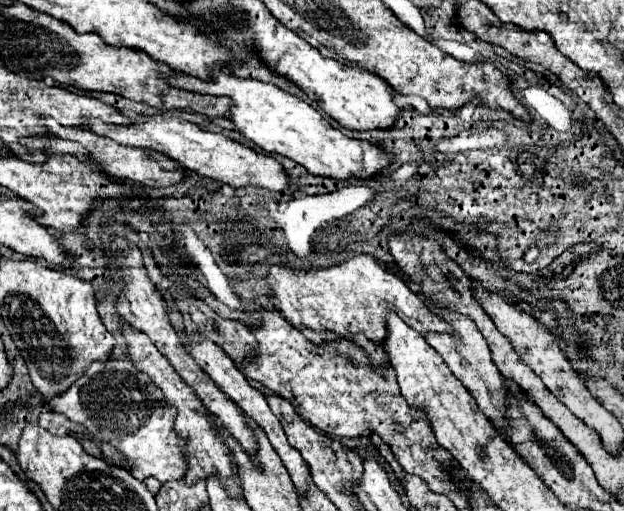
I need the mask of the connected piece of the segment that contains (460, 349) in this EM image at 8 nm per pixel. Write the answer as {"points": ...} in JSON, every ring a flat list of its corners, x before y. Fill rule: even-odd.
{"points":[[432,306,432,310,442,316,452,328,454,334,428,334,426,342,446,360,448,368,452,370,452,374,470,390,470,394,474,396,474,400,478,402,480,410,490,418,490,422,498,428,498,432,504,434,508,420,502,416,504,414,504,392,502,392,502,374,500,370,494,366,492,362,491,352,488,352,488,344,482,338,482,334,478,332,478,328,474,326,474,322,462,314,456,314,452,310,442,310]]}

